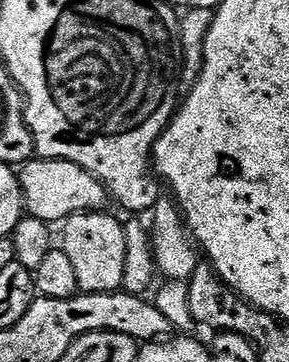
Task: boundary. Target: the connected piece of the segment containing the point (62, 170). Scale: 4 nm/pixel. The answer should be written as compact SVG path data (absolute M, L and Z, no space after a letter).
M32 159L18 170L19 185L23 189L23 203L30 216L48 223L62 223L75 213L93 213L109 201L106 186L77 163Z

